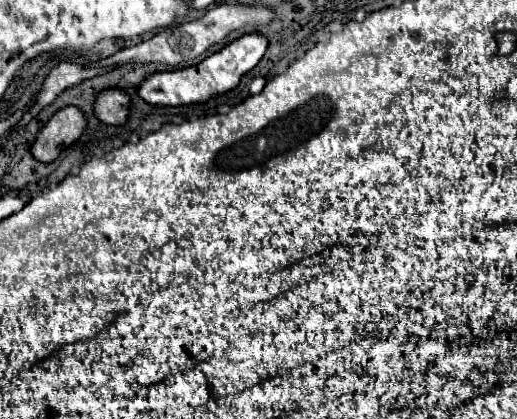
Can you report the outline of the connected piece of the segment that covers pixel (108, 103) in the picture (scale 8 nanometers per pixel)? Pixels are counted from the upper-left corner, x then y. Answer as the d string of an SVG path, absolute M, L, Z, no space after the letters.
M106 89L96 99L96 117L106 125L124 125L130 113L130 95L120 89Z

